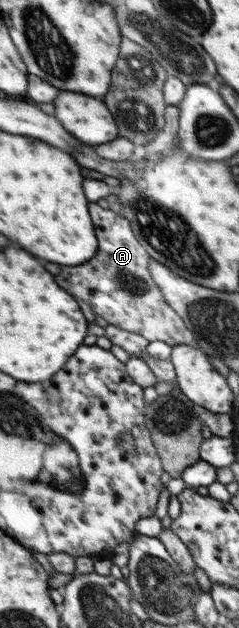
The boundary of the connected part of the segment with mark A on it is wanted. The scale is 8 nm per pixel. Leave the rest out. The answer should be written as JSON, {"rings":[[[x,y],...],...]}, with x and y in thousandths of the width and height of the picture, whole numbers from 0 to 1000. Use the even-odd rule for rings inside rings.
{"rings":[[[406,323],[372,326],[372,339],[389,346],[414,396],[356,422],[264,425],[230,441],[238,454],[368,482],[406,503],[498,524],[582,532],[628,545],[682,543],[715,553],[812,548],[816,533],[690,479],[678,463],[640,447],[619,427],[632,409],[556,371],[531,349],[414,330]]]}

